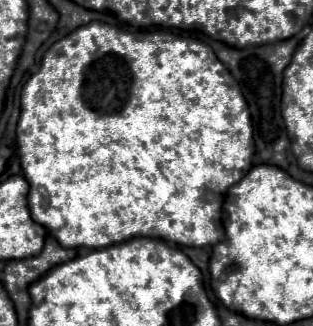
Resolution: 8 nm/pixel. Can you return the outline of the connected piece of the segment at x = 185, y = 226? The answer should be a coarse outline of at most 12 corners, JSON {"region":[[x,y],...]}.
{"region":[[99,21],[21,93],[63,247],[223,241],[254,154],[209,45]]}

